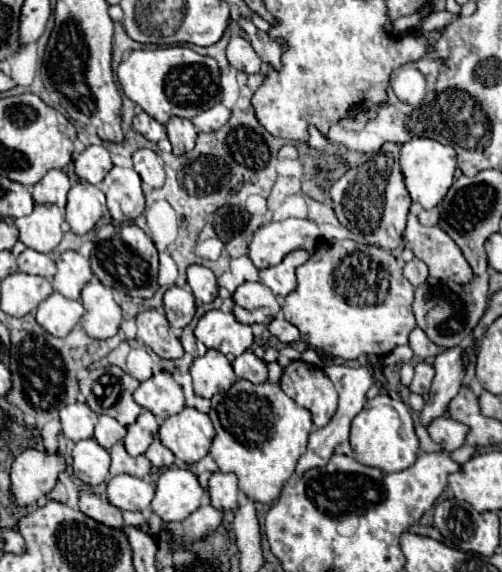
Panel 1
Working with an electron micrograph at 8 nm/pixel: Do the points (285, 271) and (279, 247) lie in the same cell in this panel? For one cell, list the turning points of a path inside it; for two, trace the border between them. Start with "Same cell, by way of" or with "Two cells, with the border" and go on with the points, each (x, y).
Two cells, with the border (259, 271), (271, 266), (277, 266), (293, 250), (302, 248), (312, 253)

